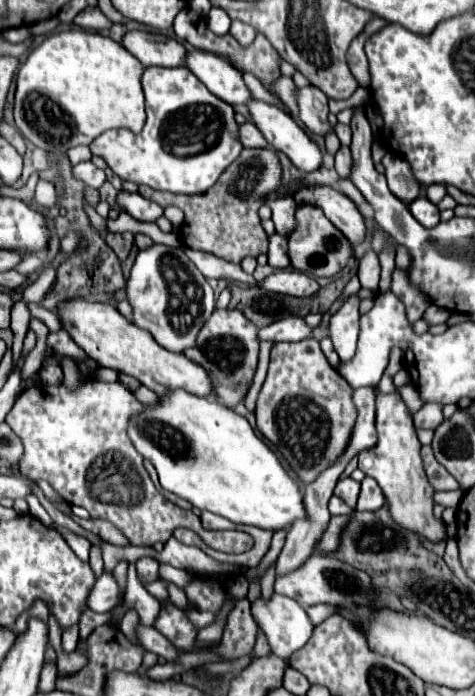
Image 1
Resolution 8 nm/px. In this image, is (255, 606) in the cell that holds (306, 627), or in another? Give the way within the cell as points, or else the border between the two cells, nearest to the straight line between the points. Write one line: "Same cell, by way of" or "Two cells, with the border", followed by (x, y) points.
Same cell, by way of (267, 619)

